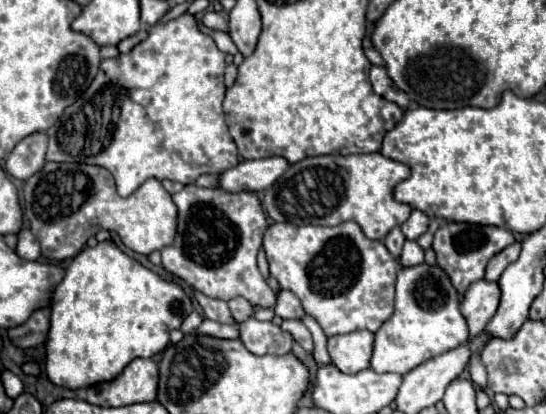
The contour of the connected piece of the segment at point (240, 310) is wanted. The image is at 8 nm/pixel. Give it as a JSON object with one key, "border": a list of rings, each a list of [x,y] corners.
{"border":[[[233,297],[228,306],[235,321],[245,321],[247,317],[251,317],[251,304],[243,297]]]}

